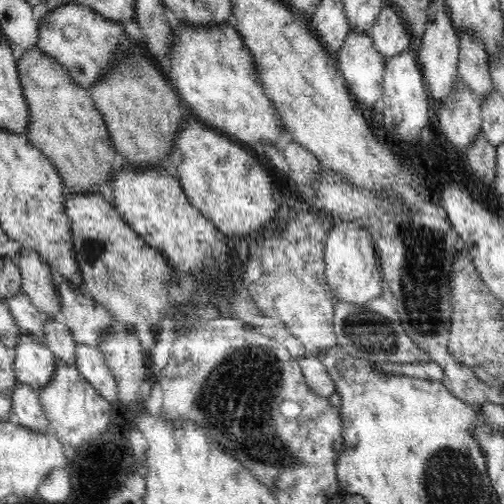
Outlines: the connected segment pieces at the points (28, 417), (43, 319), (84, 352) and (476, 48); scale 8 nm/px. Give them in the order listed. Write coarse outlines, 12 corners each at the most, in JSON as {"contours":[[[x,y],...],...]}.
{"contours":[[[18,382],[9,397],[20,425],[46,433],[49,422],[34,389]],[[14,294],[5,302],[16,324],[43,343],[48,317],[28,296]],[[76,342],[80,375],[108,402],[121,401],[99,348]],[[460,32],[458,72],[476,97],[496,91],[482,43]]]}

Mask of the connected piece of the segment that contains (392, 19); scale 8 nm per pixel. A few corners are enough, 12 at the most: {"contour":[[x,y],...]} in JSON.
{"contour":[[385,3],[370,36],[386,59],[413,41],[397,9]]}

